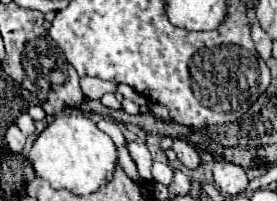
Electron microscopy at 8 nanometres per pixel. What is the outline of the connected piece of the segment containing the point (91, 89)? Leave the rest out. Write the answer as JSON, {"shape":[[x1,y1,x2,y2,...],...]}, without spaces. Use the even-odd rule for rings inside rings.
{"shape":[[82,78,80,86,82,86,82,92,90,100,100,100,102,94,106,94,106,92,116,92,116,84,114,82,100,80,100,78]]}

